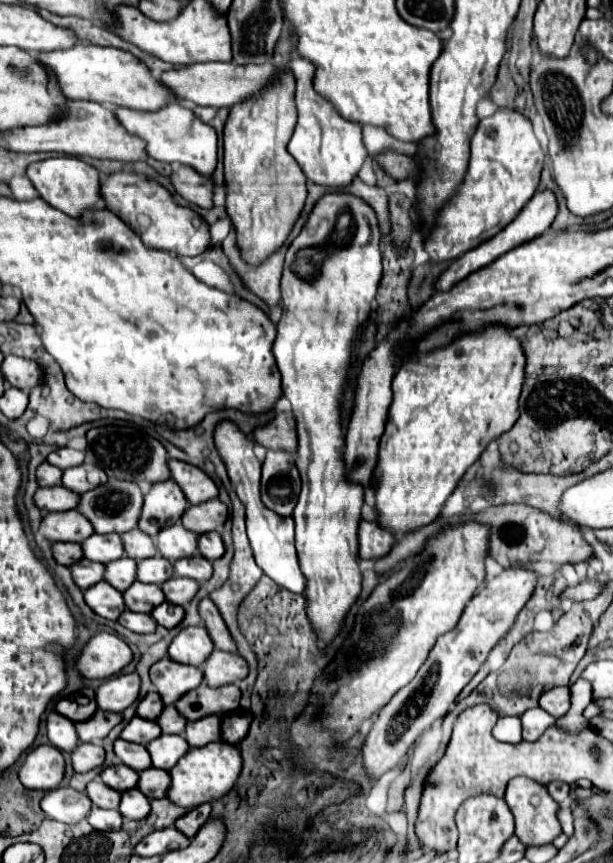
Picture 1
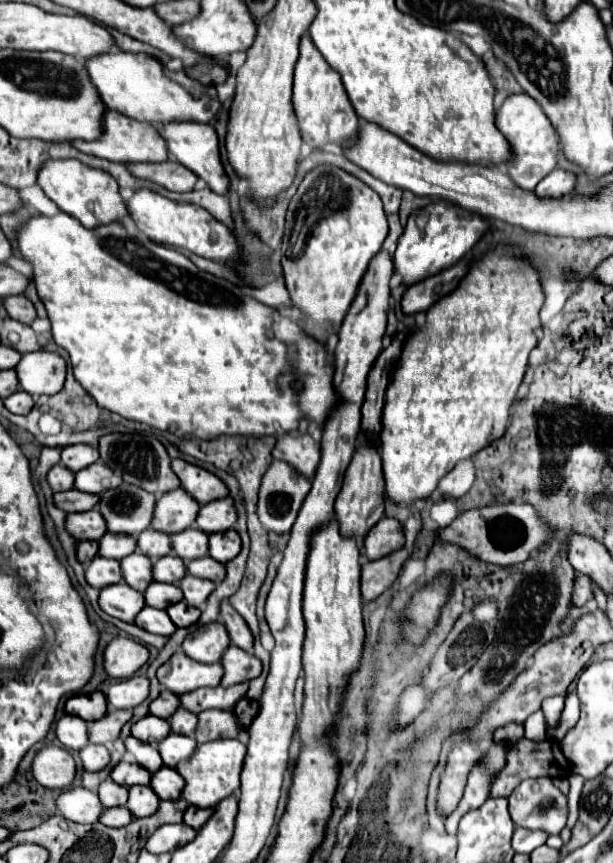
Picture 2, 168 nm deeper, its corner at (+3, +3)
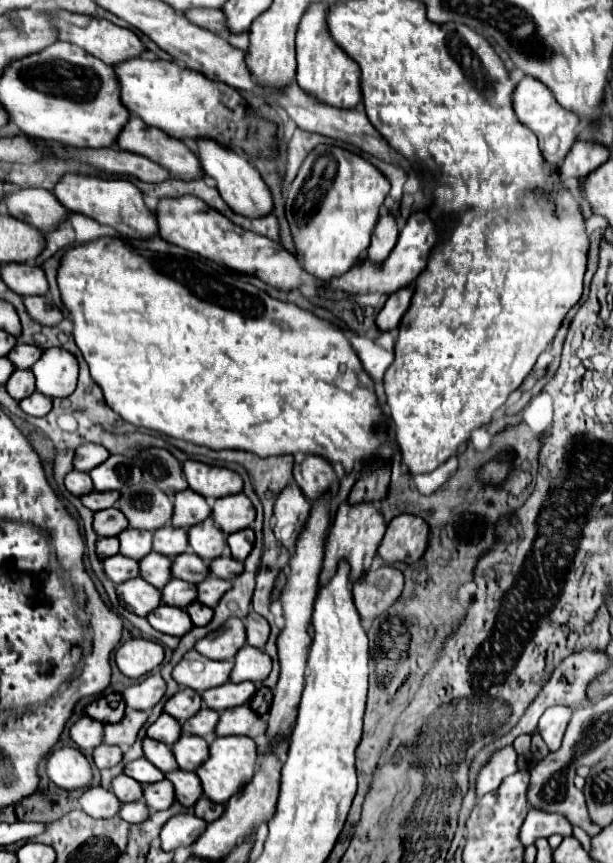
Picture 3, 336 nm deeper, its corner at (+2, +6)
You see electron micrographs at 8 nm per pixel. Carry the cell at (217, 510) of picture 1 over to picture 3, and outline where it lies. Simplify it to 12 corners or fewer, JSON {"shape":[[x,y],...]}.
{"shape":[[245,494],[223,496],[211,518],[225,534],[251,526],[255,508]]}

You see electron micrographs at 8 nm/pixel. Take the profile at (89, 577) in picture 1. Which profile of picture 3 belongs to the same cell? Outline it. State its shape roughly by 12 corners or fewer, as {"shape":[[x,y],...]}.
{"shape":[[121,554],[103,560],[113,584],[139,576],[135,560]]}

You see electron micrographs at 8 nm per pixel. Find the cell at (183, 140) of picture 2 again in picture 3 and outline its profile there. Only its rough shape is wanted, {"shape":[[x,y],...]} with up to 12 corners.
{"shape":[[195,138],[203,172],[233,212],[273,210],[259,172],[213,138]]}

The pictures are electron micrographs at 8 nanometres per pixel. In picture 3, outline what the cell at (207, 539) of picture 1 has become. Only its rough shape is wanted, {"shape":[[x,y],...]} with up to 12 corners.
{"shape":[[251,528],[227,536],[231,556],[243,562],[253,548]]}

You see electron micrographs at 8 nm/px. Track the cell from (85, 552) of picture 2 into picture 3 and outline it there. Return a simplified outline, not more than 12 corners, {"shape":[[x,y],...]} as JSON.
{"shape":[[99,538],[97,558],[109,558],[119,552],[117,538]]}

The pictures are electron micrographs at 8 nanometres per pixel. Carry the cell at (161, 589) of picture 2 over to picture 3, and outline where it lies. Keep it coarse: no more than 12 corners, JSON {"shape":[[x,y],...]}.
{"shape":[[171,578],[161,590],[169,606],[185,608],[197,596],[197,586]]}

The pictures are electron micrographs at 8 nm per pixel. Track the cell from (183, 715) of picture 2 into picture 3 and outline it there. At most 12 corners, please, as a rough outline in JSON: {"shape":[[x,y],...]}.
{"shape":[[203,706],[181,724],[183,734],[209,736],[219,712]]}

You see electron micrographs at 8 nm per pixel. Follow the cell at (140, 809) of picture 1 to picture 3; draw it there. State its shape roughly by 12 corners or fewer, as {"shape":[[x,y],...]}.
{"shape":[[167,780],[143,786],[143,800],[151,812],[167,810],[175,802]]}

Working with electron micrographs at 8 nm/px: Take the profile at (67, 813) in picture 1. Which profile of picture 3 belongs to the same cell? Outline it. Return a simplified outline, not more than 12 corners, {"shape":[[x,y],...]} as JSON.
{"shape":[[89,786],[77,808],[91,818],[113,818],[119,804],[113,792]]}

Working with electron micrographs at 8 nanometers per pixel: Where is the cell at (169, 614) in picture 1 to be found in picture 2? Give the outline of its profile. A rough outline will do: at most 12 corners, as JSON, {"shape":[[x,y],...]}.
{"shape":[[184,601],[166,613],[176,627],[190,627],[200,619],[200,609]]}

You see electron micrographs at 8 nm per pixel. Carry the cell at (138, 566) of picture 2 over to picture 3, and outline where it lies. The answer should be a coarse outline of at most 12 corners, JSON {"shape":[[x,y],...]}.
{"shape":[[149,552],[139,576],[161,590],[169,582],[169,558]]}

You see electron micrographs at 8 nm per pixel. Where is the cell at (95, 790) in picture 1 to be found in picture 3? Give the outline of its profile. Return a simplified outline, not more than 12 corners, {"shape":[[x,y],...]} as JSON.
{"shape":[[125,774],[111,782],[121,804],[141,798],[141,784]]}

